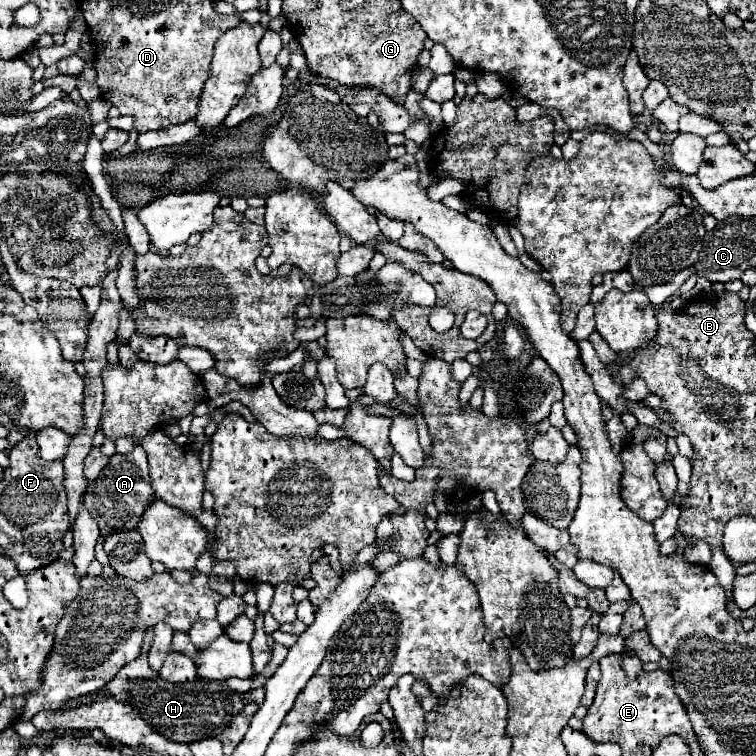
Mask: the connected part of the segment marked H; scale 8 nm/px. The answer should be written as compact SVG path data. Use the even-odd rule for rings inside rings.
M149 629L149 633L145 635L145 647L141 657L125 665L117 673L117 677L107 683L109 695L123 703L131 701L137 707L139 717L147 719L153 729L173 741L191 743L203 737L219 737L223 729L229 727L231 719L243 709L243 697L231 691L223 681L193 681L181 685L161 681L159 675L147 663L147 651L151 647L151 641L153 629Z

